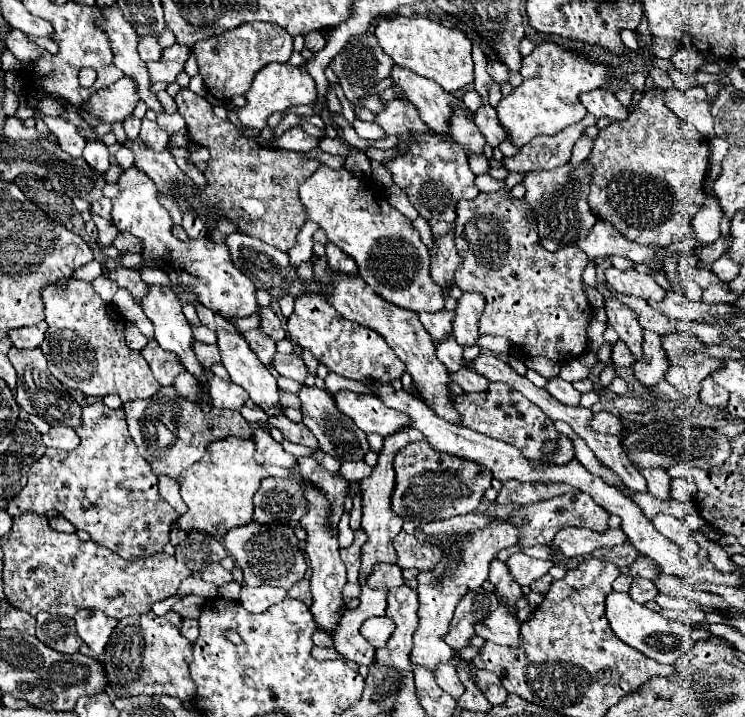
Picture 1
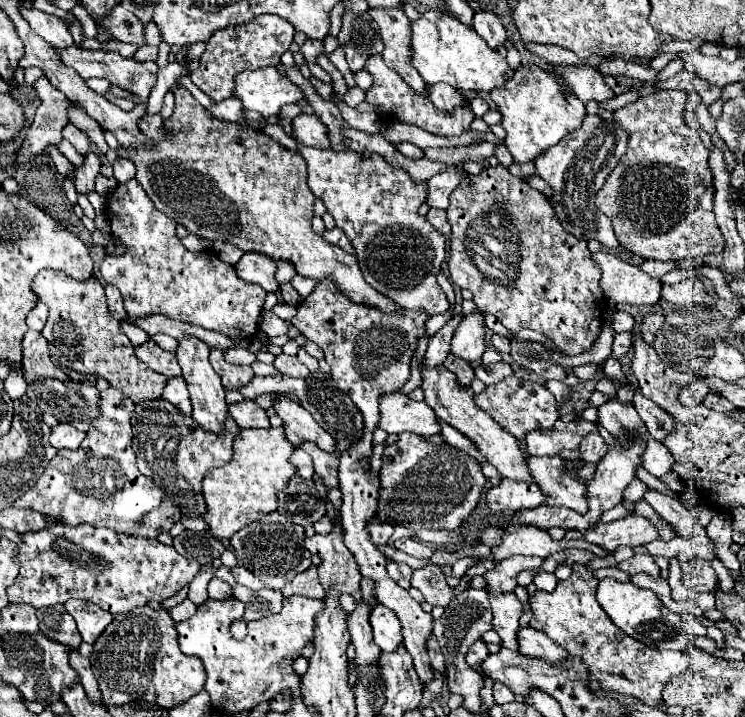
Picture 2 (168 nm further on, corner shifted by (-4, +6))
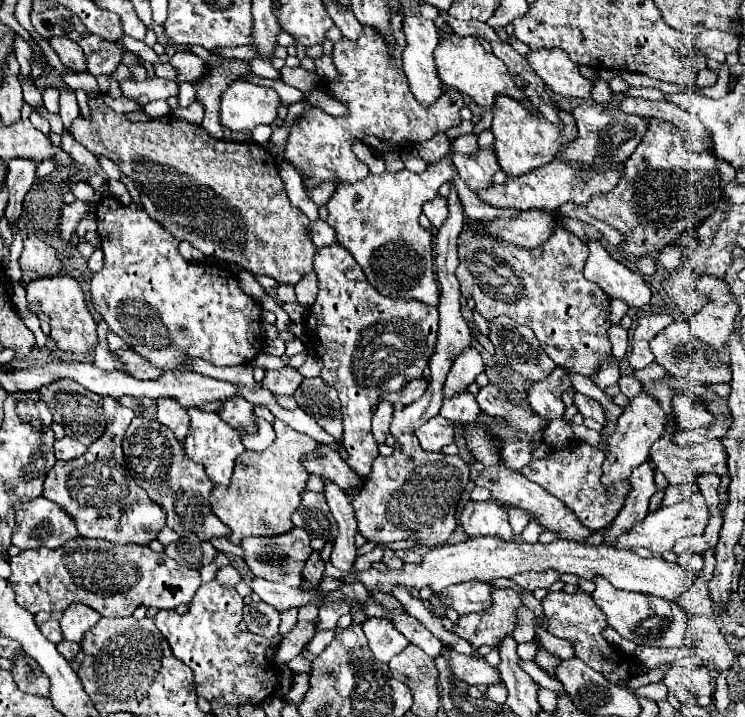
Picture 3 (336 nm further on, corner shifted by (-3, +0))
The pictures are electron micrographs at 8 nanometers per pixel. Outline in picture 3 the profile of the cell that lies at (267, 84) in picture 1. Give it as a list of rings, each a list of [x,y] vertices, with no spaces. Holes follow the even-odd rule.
[[[234,81],[220,95],[220,123],[224,129],[244,133],[256,125],[270,125],[280,107],[274,89],[258,87],[246,81]]]

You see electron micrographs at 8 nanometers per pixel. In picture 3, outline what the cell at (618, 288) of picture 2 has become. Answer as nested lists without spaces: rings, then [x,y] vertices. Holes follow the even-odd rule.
[[[588,241],[588,259],[584,277],[600,285],[610,299],[622,299],[630,307],[642,307],[650,301],[650,289],[640,273],[630,271],[622,263],[614,261],[600,241]]]

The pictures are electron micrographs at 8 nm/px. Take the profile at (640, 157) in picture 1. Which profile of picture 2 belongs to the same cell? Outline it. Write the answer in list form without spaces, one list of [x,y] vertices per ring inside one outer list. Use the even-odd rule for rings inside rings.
[[[657,91],[647,97],[639,97],[623,109],[613,113],[617,127],[625,129],[629,135],[627,153],[621,157],[619,165],[609,173],[605,185],[597,193],[597,207],[603,211],[611,223],[617,241],[643,259],[657,261],[681,261],[691,257],[705,257],[723,251],[723,235],[715,223],[713,215],[713,177],[709,171],[709,149],[705,147],[699,131],[689,127],[685,121],[685,91]]]

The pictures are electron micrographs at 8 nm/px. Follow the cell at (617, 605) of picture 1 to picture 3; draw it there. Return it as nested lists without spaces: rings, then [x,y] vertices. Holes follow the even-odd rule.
[[[594,579],[594,593],[592,599],[596,601],[596,605],[602,609],[602,613],[606,615],[606,623],[610,627],[614,627],[622,637],[634,641],[636,645],[652,645],[652,647],[682,647],[682,639],[686,633],[686,615],[682,611],[682,607],[674,601],[664,601],[656,595],[644,595],[644,593],[630,593],[630,591],[620,591],[614,589],[606,579]]]

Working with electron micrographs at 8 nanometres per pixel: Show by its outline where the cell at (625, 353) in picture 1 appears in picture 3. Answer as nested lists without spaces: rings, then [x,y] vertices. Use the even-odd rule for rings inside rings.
[[[612,325],[608,329],[608,339],[612,343],[614,357],[620,361],[626,355],[626,349],[628,349],[628,333],[620,325]]]

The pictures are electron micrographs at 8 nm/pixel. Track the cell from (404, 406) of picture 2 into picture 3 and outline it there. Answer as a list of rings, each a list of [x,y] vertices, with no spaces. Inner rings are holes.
[[[436,415],[418,429],[418,441],[424,451],[442,451],[442,447],[454,441],[454,427],[442,415]]]

